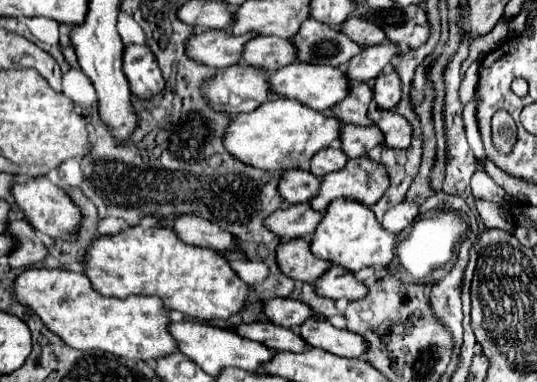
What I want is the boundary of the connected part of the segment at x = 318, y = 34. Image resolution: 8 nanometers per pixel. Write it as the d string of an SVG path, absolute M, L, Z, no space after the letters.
M307 18L299 32L293 36L293 46L297 50L297 60L307 64L325 64L341 68L355 54L361 52L361 46L351 42L345 34L327 28L317 20Z

